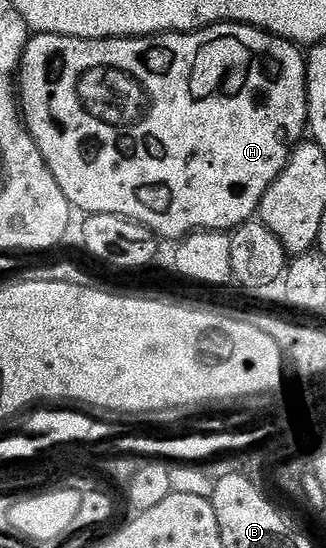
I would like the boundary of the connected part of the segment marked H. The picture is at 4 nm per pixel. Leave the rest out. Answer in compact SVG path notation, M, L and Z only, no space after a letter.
M218 22L215 26L206 26L204 30L193 30L185 34L157 34L146 38L70 38L60 34L36 33L28 37L27 46L23 50L23 58L19 62L17 71L17 101L21 107L21 117L27 127L27 131L33 136L45 164L49 164L49 172L57 180L61 192L72 204L76 211L84 210L84 215L93 214L116 214L122 218L128 218L134 222L140 222L142 226L147 226L160 239L175 238L182 240L196 231L224 231L230 232L235 227L252 221L256 217L261 200L265 192L277 180L277 176L291 158L291 152L299 145L307 130L307 64L305 54L294 42L287 42L283 38L278 38L275 34L269 34L265 30L258 30L256 26L244 26L242 22Z

